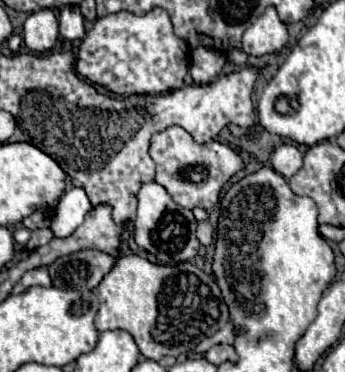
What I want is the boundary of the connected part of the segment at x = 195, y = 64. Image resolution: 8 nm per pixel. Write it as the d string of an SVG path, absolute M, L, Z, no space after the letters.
M196 48L190 52L190 74L196 84L212 82L224 68L226 58L224 54L208 48Z

